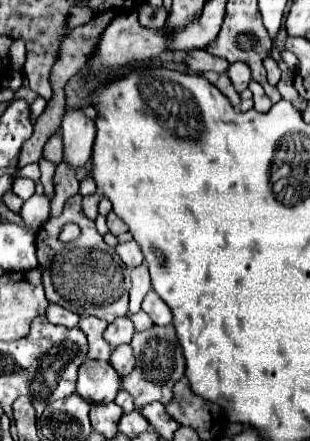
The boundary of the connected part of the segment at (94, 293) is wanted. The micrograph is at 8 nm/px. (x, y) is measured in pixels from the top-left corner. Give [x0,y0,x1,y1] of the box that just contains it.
[36,194,130,322]

